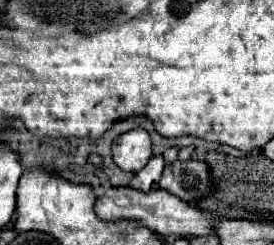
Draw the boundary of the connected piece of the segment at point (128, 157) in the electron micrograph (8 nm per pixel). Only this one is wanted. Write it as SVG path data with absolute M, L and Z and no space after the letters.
M143 128L129 130L113 140L113 162L127 172L139 172L151 158L151 136Z

